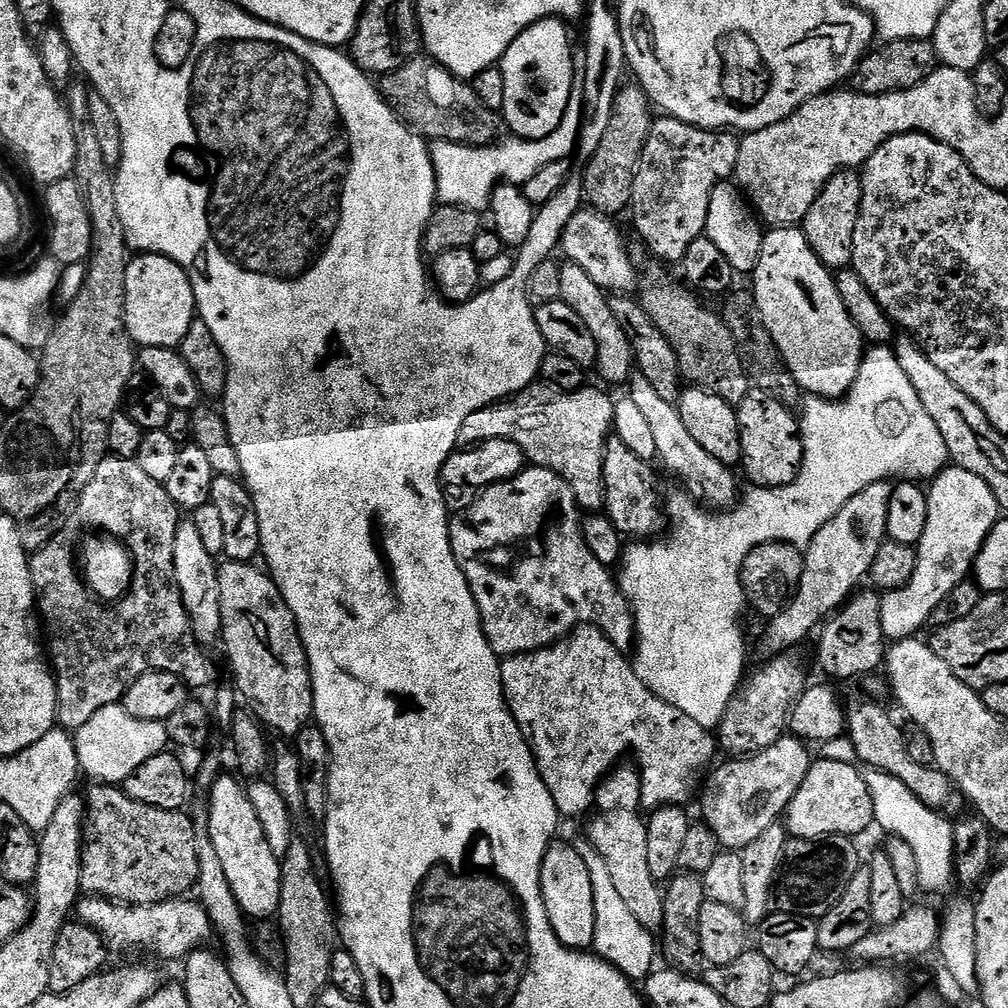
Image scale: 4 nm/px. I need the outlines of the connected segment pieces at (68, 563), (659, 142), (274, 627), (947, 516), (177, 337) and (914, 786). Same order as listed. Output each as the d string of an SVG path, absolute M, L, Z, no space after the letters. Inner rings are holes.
M109 454L100 463L98 470L94 470L94 478L86 482L70 515L68 528L54 533L52 540L46 541L30 556L32 589L36 592L36 607L46 637L46 656L56 678L56 719L59 727L75 730L86 726L86 722L90 722L90 718L94 718L102 706L121 703L130 685L147 672L174 674L182 678L192 690L211 689L216 668L208 661L204 653L207 651L196 641L174 578L174 534L178 534L182 512L170 494L166 494L164 485L149 478L135 460ZM83 528L93 528L93 533L103 533L105 537L121 541L132 557L132 582L125 595L111 606L105 606L94 598L78 571L76 532Z
M661 115L653 119L652 129L646 138L646 146L642 150L642 158L634 178L630 217L632 216L632 224L636 227L641 242L658 259L679 265L686 250L690 250L690 245L699 236L705 235L706 214L710 214L710 194L714 194L719 184L733 179L739 149L740 140L731 131L690 126L673 116Z
M233 560L219 565L218 594L221 602L220 640L232 667L231 679L253 716L265 729L273 728L295 738L313 723L312 668L296 628L296 619L286 606L278 586L263 567Z
M955 466L945 467L931 481L928 493L928 513L926 514L926 530L919 544L915 545L916 565L914 574L908 584L903 584L898 590L886 592L880 596L880 618L884 639L888 642L907 640L915 637L920 627L928 624L930 614L954 586L965 583L969 579L976 563L976 555L982 550L990 530L996 521L1001 519L1000 503L994 498L990 486L978 478L978 474L970 474L970 470Z
M157 252L133 255L126 266L124 321L133 345L140 348L162 346L179 349L186 330L197 319L196 299L188 271L178 262Z
M856 700L846 708L846 736L851 741L854 750L857 751L857 758L861 765L877 772L885 772L892 775L906 790L910 790L928 808L935 810L946 810L951 804L961 803L962 797L956 790L955 784L935 767L927 768L918 766L914 758L904 745L906 739L905 729L899 728L892 721L892 716L880 704L871 704L868 700Z

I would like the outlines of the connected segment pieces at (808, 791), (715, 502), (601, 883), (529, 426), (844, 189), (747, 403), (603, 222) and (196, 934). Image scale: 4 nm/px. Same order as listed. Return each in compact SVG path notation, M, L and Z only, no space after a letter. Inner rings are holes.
M813 759L798 794L788 804L786 827L789 837L797 840L822 840L825 836L857 838L874 824L874 802L857 765Z
M633 375L630 381L631 388L630 399L638 405L640 412L647 419L659 463L664 463L684 483L681 484L683 491L687 492L697 504L708 510L731 509L738 500L736 480L732 477L733 469L718 462L718 458L710 458L710 454L706 454L706 450L702 450L702 446L694 442L690 430L686 430L686 425L682 423L679 407L673 401L660 397L654 386L646 382L644 376Z
M585 837L573 839L572 848L581 855L590 873L590 884L594 893L595 932L593 938L593 951L599 958L619 969L621 973L633 982L645 981L655 969L654 958L658 956L658 944L652 938L653 933L638 922L634 914L627 909L626 902L619 897L614 882L611 881L610 872L606 867L605 859L598 854L590 840Z
M536 382L523 392L517 392L515 396L509 396L506 400L489 404L488 407L470 414L470 418L462 422L462 430L458 430L458 445L460 448L474 448L494 438L514 442L522 446L525 457L535 467L545 468L563 478L574 494L577 509L600 510L604 507L604 447L608 444L608 437L614 432L613 418L613 397L608 397L596 388L585 386L576 392L559 392L557 388Z
M845 170L835 172L830 182L814 198L814 206L806 214L803 230L806 242L818 254L818 258L829 270L844 270L851 265L854 250L854 230L858 222L858 214L862 206L862 176L859 171Z
M749 390L746 398L736 408L738 430L742 438L742 469L748 475L748 484L757 488L787 489L790 482L796 480L800 472L800 463L804 457L804 441L800 438L801 421L792 417L793 409L770 398L770 394Z
M577 210L570 219L564 231L560 234L559 251L564 252L563 259L570 264L582 266L590 278L599 288L609 294L632 294L636 288L636 264L620 237L620 232L615 228L609 217L600 212L591 210ZM636 288L636 289L635 289Z
M84 898L78 904L78 920L85 928L91 928L113 953L149 952L152 956L161 956L164 960L183 961L191 952L203 949L208 939L213 939L214 929L206 910L195 899L177 898L161 904L147 906L129 906L99 898Z

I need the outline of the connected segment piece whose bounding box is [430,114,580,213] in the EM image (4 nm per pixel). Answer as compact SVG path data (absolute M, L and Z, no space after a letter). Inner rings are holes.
M569 114L562 118L558 130L547 136L545 140L521 140L519 138L501 139L495 144L488 144L484 148L475 148L469 144L455 144L445 140L433 140L430 144L432 153L432 166L436 175L436 194L441 205L453 204L459 208L466 208L469 212L483 213L492 203L492 192L499 184L515 184L522 186L542 166L546 166L555 160L568 160L571 152L575 153L580 138L580 116Z

